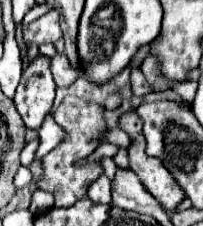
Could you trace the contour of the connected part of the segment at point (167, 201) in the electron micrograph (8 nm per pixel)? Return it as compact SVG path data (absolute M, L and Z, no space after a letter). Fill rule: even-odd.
M127 112L119 118L119 128L125 130L131 138L131 144L127 148L129 152L129 168L139 176L147 192L167 210L175 210L181 200L185 198L185 192L179 190L177 182L173 182L173 176L157 158L147 156L145 152L146 142L141 132L141 118L137 118L135 112Z

